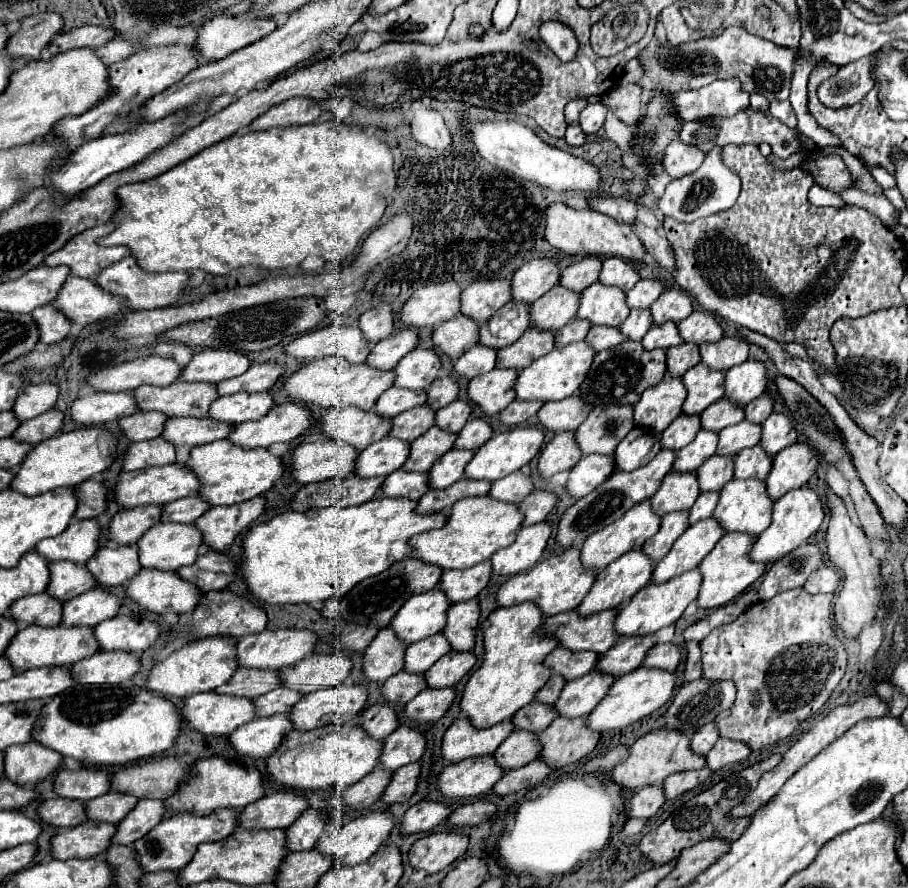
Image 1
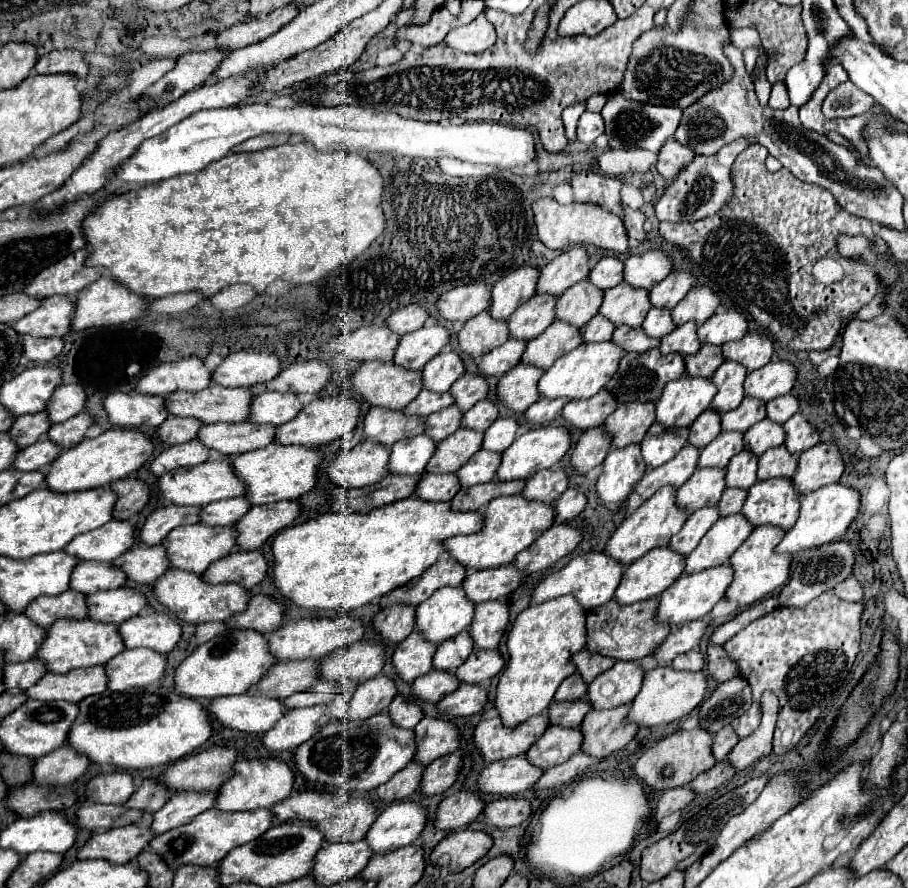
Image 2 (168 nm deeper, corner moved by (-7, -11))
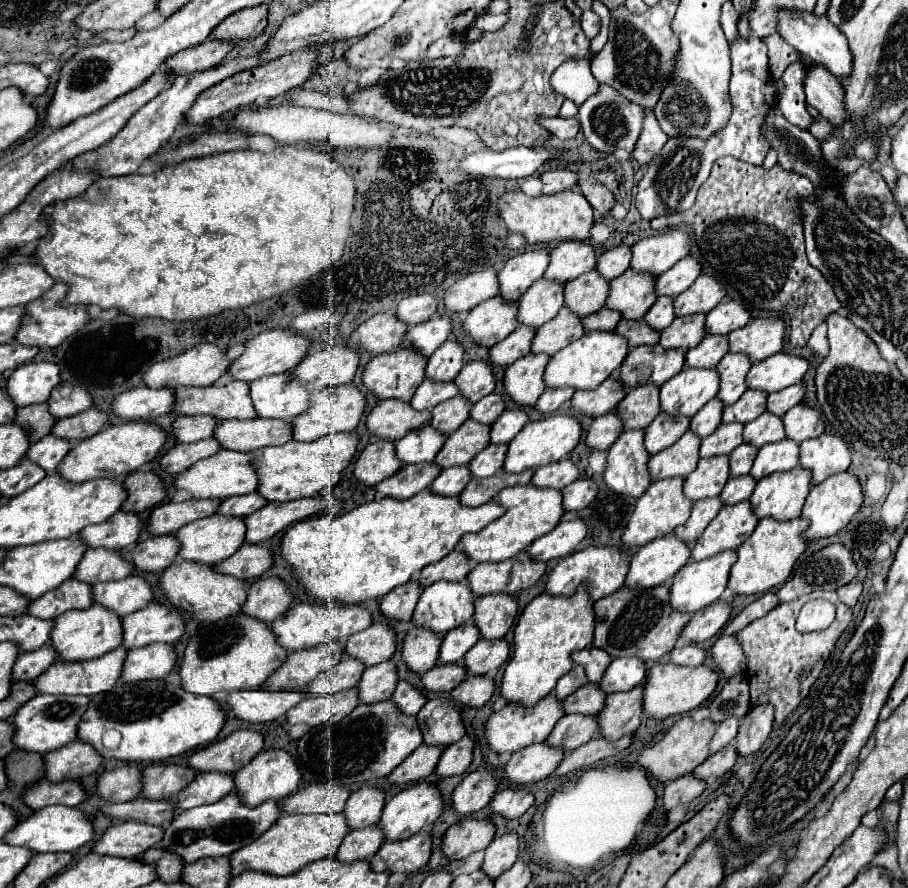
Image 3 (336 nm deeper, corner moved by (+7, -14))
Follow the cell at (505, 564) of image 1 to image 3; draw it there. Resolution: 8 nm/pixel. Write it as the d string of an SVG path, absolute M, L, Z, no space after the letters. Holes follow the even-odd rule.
M580 519L574 521L562 521L558 523L550 533L536 539L526 551L536 561L550 561L560 559L578 547L578 543L586 537L586 525Z

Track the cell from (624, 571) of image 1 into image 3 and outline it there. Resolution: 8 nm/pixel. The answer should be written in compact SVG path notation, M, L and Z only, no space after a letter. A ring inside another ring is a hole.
M664 535L640 547L632 559L624 581L626 589L650 589L668 583L680 567L688 563L690 547L674 535Z

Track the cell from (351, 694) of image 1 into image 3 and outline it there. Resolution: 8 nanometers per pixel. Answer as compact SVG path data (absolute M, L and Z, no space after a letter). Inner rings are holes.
M384 661L380 665L368 667L356 687L358 703L380 703L380 701L390 699L394 687L396 687L396 681L398 681L398 675L396 675L394 663Z

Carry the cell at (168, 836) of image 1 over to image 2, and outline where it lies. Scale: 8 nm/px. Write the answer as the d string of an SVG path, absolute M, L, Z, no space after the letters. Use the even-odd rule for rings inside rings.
M268 808L248 810L248 812L222 812L222 810L206 810L192 818L188 824L172 828L150 842L150 848L158 852L172 870L180 868L180 864L218 864L232 848L242 846L250 840L256 840L272 826L274 814Z

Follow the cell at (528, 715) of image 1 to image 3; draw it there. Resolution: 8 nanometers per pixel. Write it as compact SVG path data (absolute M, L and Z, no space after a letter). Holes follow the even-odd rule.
M586 683L576 693L568 695L568 699L562 701L562 707L568 713L582 713L582 715L596 715L604 707L606 695L598 689L596 683Z

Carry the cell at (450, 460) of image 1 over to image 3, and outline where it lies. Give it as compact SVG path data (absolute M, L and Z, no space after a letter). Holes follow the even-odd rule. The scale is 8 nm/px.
M488 445L486 449L482 449L470 463L470 475L474 479L484 479L484 477L492 477L496 471L500 471L502 463L504 463L504 455L506 455L506 445Z

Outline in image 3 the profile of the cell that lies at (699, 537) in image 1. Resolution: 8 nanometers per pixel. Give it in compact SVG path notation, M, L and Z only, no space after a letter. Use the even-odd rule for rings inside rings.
M748 501L722 507L692 547L690 561L710 559L722 551L738 549L752 535L756 523L758 519L754 517Z

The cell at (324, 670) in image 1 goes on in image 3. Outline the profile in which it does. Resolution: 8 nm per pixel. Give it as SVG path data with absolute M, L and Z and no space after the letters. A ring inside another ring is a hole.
M374 623L368 629L352 635L344 645L342 657L352 657L366 667L388 661L396 649L394 631L384 623Z

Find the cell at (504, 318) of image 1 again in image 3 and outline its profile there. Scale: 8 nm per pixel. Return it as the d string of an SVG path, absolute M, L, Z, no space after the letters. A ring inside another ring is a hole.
M548 279L536 281L518 301L518 323L528 327L542 327L564 305L564 285Z

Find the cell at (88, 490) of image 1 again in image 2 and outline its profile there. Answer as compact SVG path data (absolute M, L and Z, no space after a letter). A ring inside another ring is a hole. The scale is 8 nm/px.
M138 478L118 480L110 484L110 488L118 494L118 502L114 508L114 518L118 520L128 520L150 502L150 486Z

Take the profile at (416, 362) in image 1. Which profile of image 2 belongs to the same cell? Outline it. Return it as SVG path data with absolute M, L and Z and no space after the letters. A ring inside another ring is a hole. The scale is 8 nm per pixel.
M444 350L436 358L432 358L422 372L424 388L432 392L448 392L450 386L464 374L464 362L456 352Z

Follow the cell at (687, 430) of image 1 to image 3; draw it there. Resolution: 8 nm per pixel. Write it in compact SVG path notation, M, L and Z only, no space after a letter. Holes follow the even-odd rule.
M712 399L708 401L692 419L690 419L690 431L694 435L698 435L700 439L708 437L710 433L714 433L714 429L720 425L720 415L722 415L724 405L720 403L720 399Z

